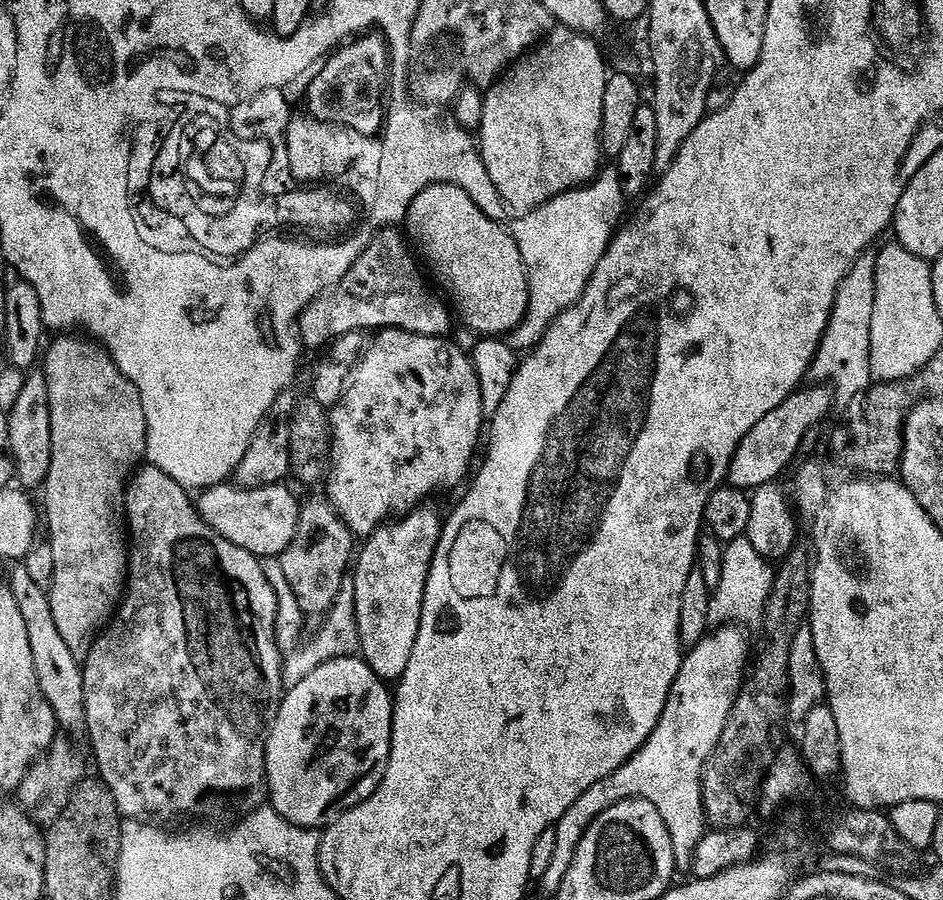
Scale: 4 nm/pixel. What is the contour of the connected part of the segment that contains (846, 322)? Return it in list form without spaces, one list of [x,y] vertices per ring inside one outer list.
[[[868,254],[852,268],[836,292],[832,317],[816,359],[812,361],[810,376],[817,385],[831,386],[837,393],[855,398],[873,387],[870,370],[870,318],[874,318],[874,290],[876,289],[876,257]]]

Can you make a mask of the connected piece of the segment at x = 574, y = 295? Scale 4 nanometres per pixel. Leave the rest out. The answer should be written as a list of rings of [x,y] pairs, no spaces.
[[[618,167],[607,168],[591,184],[563,192],[540,208],[523,213],[510,224],[510,231],[528,271],[530,286],[528,312],[524,321],[510,333],[512,348],[531,350],[541,344],[552,331],[553,324],[583,298],[594,270],[598,270],[598,262],[602,262],[612,237],[621,227],[625,219],[624,184]]]

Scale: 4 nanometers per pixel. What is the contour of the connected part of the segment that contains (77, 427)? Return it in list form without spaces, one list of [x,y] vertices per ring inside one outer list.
[[[76,334],[56,338],[43,353],[42,371],[48,383],[52,415],[52,457],[50,470],[42,480],[48,528],[52,531],[50,547],[56,563],[50,599],[62,642],[70,646],[70,654],[76,660],[83,662],[126,595],[130,559],[130,544],[126,539],[126,485],[145,459],[148,423],[136,387],[118,370],[115,359],[91,339]]]

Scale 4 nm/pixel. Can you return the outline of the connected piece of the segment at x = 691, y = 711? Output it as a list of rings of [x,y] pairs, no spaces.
[[[722,626],[693,645],[687,654],[681,659],[678,678],[671,687],[670,698],[667,699],[662,718],[658,726],[652,732],[647,742],[614,774],[599,780],[567,811],[554,829],[553,840],[555,851],[548,866],[547,872],[541,875],[540,880],[552,880],[552,884],[564,881],[569,872],[569,866],[573,864],[576,851],[580,846],[581,839],[588,832],[597,817],[601,816],[606,809],[620,804],[624,800],[646,800],[650,802],[662,814],[667,829],[670,830],[671,844],[674,846],[674,856],[677,869],[683,873],[689,873],[697,847],[707,827],[707,819],[704,814],[703,779],[704,767],[710,757],[715,754],[725,736],[722,729],[726,712],[730,708],[732,696],[736,692],[742,664],[750,657],[748,642],[745,636],[736,626]]]

